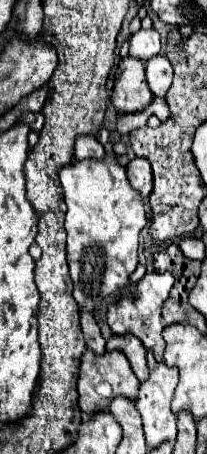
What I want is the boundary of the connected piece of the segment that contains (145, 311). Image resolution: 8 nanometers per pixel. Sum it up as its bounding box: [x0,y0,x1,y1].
[107,273,175,361]

